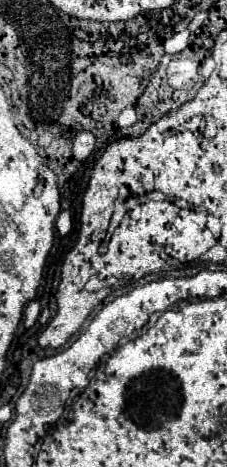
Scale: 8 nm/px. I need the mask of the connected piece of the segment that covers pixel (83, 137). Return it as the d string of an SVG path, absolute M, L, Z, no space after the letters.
M79 132L73 139L73 157L81 162L87 159L93 152L95 146L95 136L91 132Z

